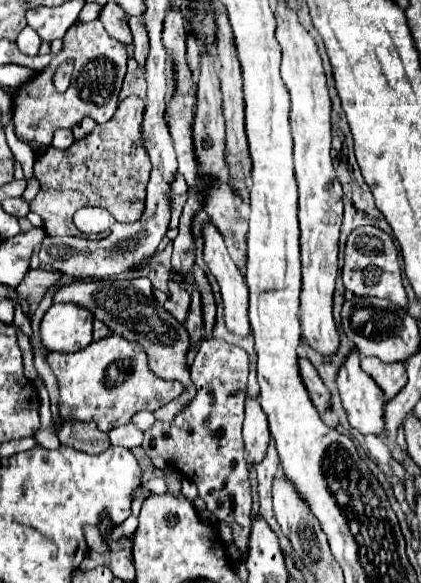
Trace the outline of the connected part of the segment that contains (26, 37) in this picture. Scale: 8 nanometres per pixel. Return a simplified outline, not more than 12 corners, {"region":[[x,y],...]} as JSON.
{"region":[[31,27],[17,37],[17,47],[25,55],[37,55],[41,37]]}

